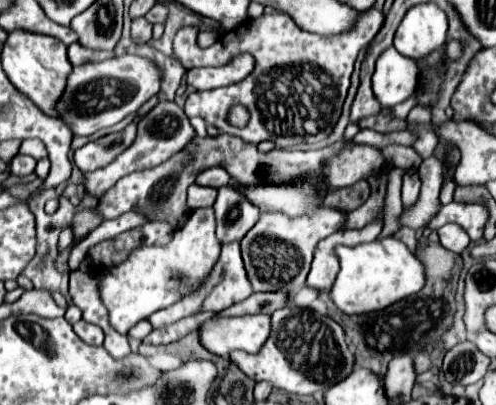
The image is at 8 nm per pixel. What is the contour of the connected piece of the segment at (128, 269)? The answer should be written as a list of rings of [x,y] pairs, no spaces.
[[[213,207],[195,209],[191,211],[191,217],[185,221],[185,225],[175,229],[173,239],[167,245],[137,247],[125,261],[109,265],[105,269],[97,269],[99,297],[109,311],[111,327],[117,333],[127,335],[133,325],[147,319],[151,313],[165,309],[175,301],[181,301],[181,297],[191,295],[211,275],[219,251],[221,243],[215,235]]]

